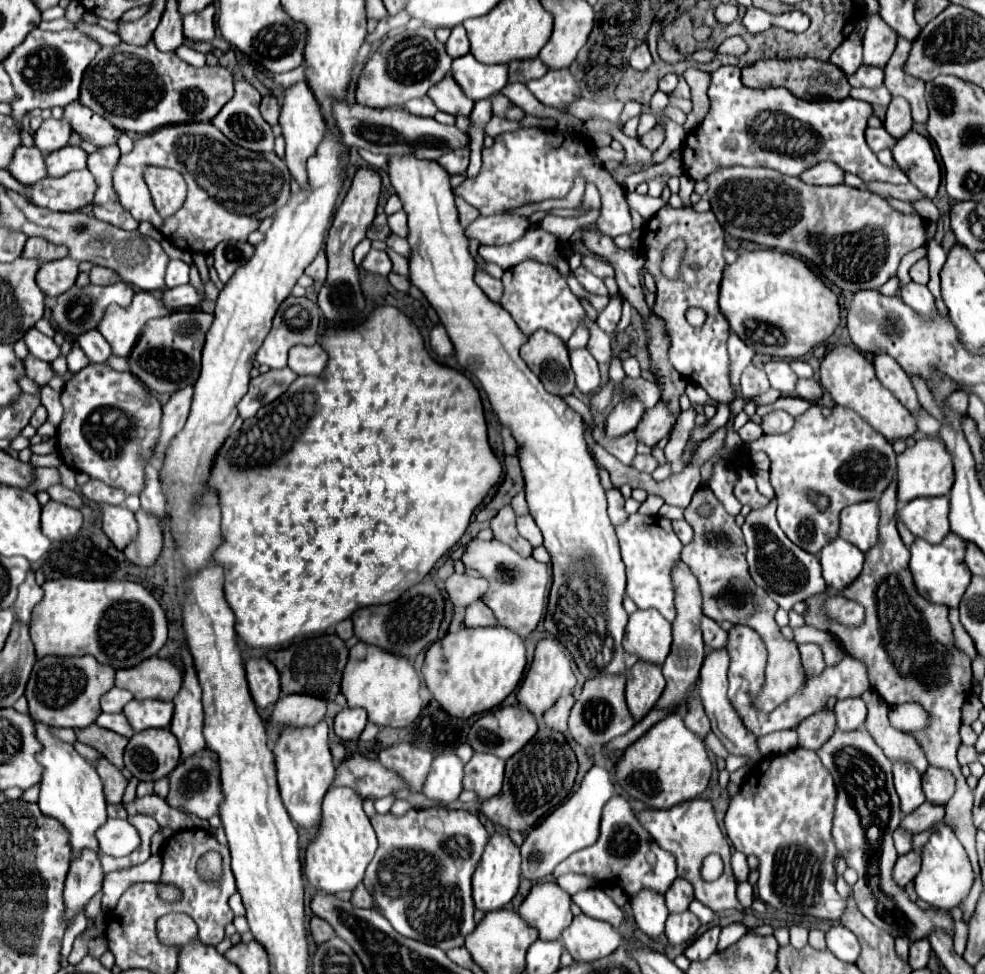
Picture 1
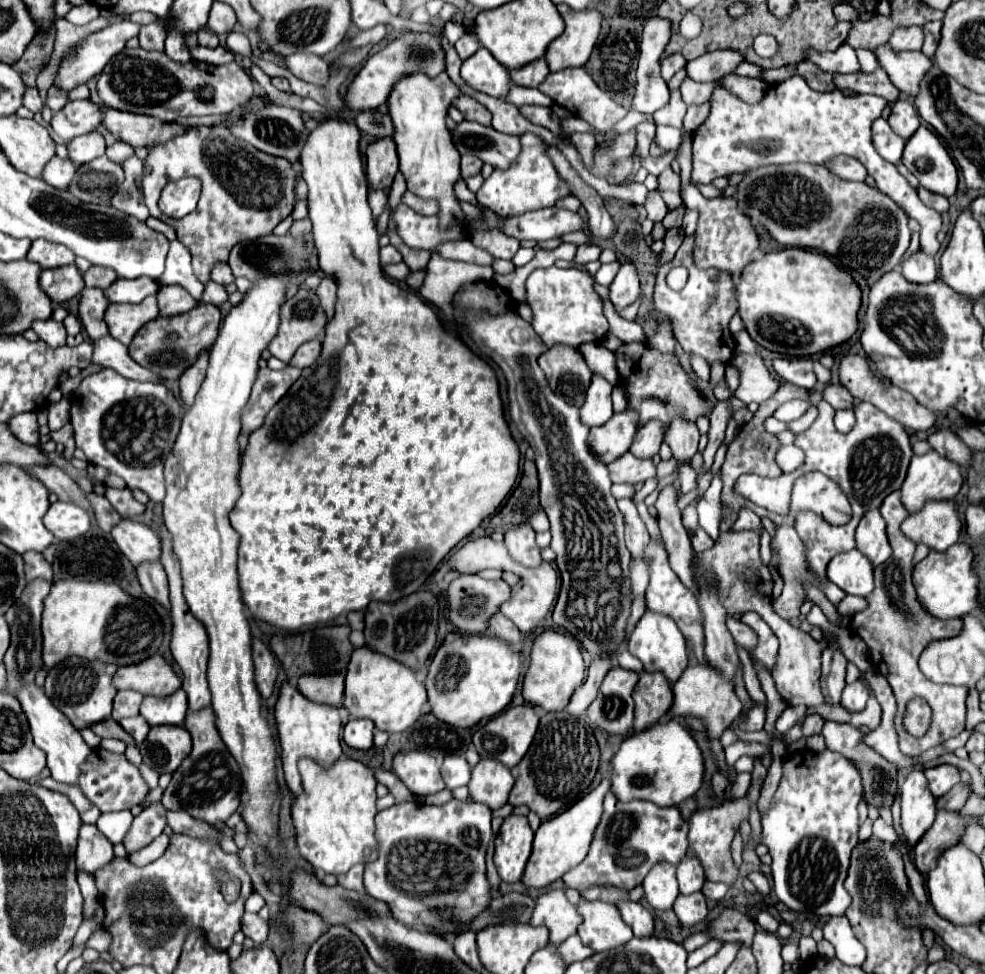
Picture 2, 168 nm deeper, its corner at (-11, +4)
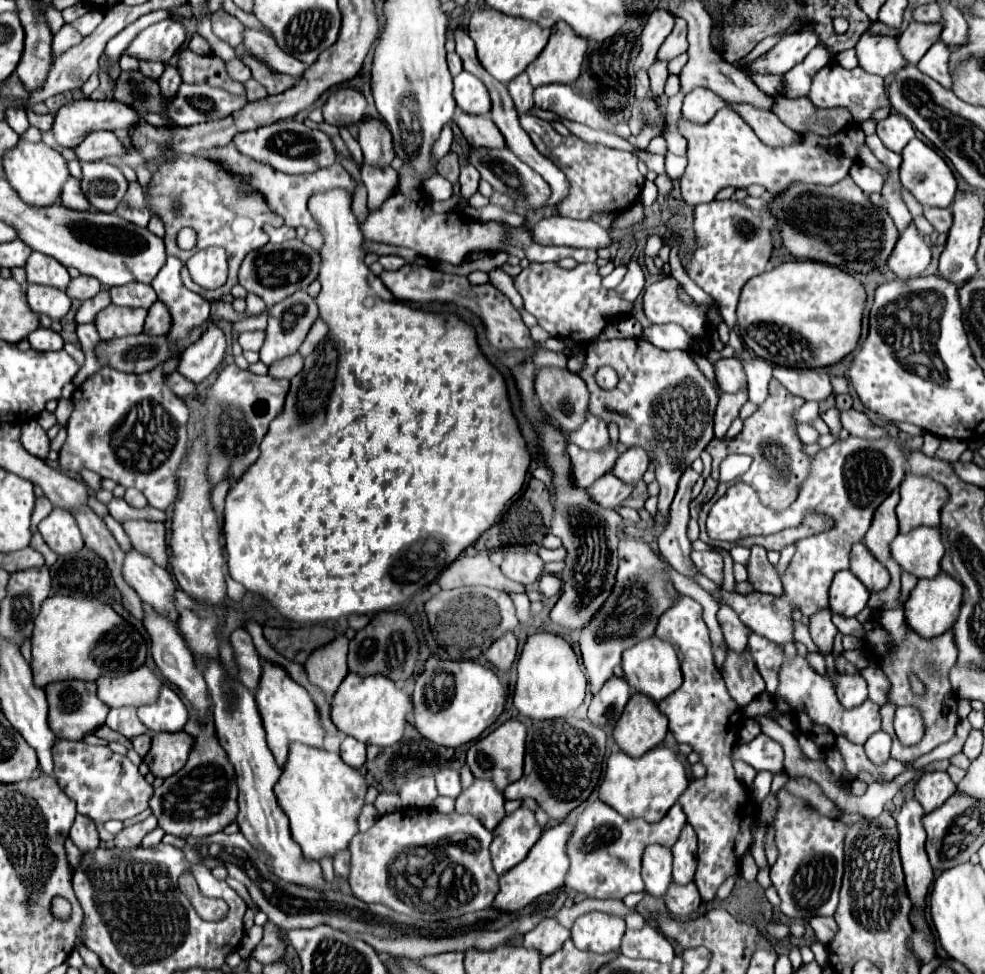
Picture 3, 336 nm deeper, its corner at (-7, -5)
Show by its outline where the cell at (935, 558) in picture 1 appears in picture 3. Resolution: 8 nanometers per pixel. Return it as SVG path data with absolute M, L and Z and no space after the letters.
M944 571L934 579L920 579L904 603L906 623L922 637L936 637L948 631L956 623L956 617L960 615L962 595L964 595L964 587Z

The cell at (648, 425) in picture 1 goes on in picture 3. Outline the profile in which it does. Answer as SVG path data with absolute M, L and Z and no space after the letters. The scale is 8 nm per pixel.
M630 447L618 457L612 473L618 479L628 481L628 483L630 481L640 481L644 471L648 469L648 463L650 463L650 457L642 447Z

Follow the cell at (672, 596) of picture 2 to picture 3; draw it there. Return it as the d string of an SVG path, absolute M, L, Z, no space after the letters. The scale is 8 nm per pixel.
M678 595L668 611L664 611L656 625L656 635L674 645L684 683L678 691L658 703L660 711L670 721L670 731L678 743L688 743L696 753L700 753L706 765L706 777L694 779L680 797L680 805L686 813L688 823L698 835L698 869L696 887L704 901L716 897L718 887L726 875L740 873L740 859L748 853L752 843L750 827L756 819L756 805L748 797L742 783L736 779L730 751L736 745L736 735L740 725L730 725L730 719L738 713L738 705L726 691L722 675L714 667L712 645L708 637L708 627L702 619L702 607L688 595Z

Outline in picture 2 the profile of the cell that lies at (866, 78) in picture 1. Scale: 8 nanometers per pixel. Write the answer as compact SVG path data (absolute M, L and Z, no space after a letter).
M856 50L856 56L858 56L858 62L860 62L860 68L864 72L872 72L878 68L878 60L876 56L872 54L872 50Z

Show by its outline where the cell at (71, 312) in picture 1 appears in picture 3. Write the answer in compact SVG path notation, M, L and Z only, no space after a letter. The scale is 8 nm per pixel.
M140 283L112 287L112 289L108 289L108 293L110 293L114 305L124 305L124 307L144 307L144 309L150 309L152 303L158 299L150 285L140 285Z

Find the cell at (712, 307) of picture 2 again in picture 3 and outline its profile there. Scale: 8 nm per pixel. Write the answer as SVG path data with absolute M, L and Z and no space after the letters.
M664 275L644 291L644 315L650 323L676 323L694 339L702 341L708 335L706 313L710 305L686 305L678 297L678 281Z

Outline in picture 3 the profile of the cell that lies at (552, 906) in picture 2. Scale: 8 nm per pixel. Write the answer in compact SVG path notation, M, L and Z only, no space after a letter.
M552 917L552 919L540 921L540 925L536 925L532 931L528 931L524 935L522 945L528 949L540 951L546 957L546 955L552 955L554 951L558 951L566 939L570 939L570 931L564 929L556 921L556 917Z

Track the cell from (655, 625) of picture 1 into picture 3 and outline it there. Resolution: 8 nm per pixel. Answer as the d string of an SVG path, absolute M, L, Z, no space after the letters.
M656 635L648 637L646 641L638 641L630 649L626 649L622 653L622 669L628 677L630 687L638 693L652 697L654 701L662 701L682 685L682 669L674 647L668 641L660 641Z

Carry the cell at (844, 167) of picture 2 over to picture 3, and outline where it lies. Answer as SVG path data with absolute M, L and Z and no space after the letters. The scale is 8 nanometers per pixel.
M856 163L852 169L850 169L850 177L854 179L854 183L864 191L864 193L880 193L882 191L882 185L884 185L884 179L878 171L870 169L868 165L864 163Z

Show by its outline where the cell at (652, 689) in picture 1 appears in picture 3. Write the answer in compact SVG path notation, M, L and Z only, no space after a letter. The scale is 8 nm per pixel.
M634 693L616 723L614 739L618 747L632 755L640 757L652 747L660 745L668 733L668 717L660 713L658 703L648 695Z

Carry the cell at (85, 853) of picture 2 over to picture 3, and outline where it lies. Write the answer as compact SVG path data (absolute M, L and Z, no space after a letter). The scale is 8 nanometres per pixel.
M76 815L76 821L70 829L70 839L80 849L80 853L90 853L92 849L98 849L100 843L94 821L84 815Z

